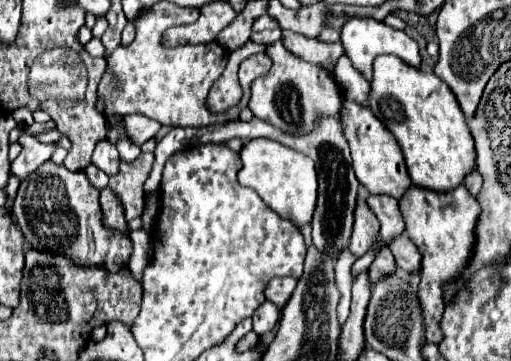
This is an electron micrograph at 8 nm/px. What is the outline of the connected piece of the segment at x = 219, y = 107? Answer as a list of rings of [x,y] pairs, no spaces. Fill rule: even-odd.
[[[247,42],[241,48],[233,50],[227,62],[225,72],[221,74],[221,78],[217,80],[217,84],[211,88],[209,98],[207,98],[207,108],[213,114],[223,114],[229,108],[237,106],[241,100],[241,90],[239,90],[239,82],[237,82],[237,68],[239,64],[257,52],[263,52],[265,46],[263,44],[255,44],[255,42]]]

